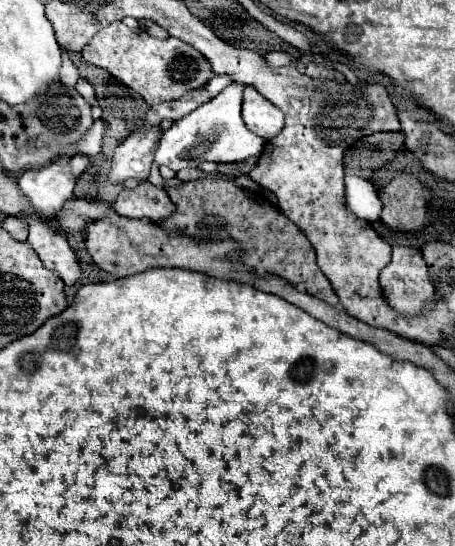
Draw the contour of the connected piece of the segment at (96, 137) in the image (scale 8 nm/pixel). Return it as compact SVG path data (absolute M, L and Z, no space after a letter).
M95 120L93 126L91 126L91 130L83 136L83 140L77 142L79 144L79 150L83 154L87 154L87 156L99 154L99 150L101 150L101 138L103 138L103 122L101 120Z

